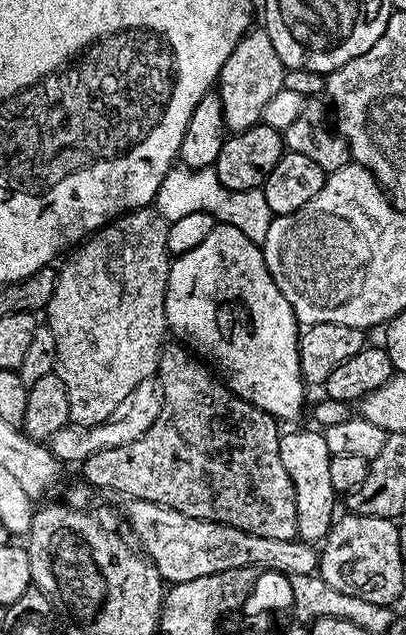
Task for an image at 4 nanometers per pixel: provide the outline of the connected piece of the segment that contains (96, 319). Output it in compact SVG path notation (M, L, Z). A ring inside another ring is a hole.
M156 209L130 210L89 235L59 266L55 292L51 292L47 307L47 325L51 336L55 336L55 372L59 380L63 380L63 388L67 388L70 423L94 426L107 421L115 408L135 392L140 382L156 375L157 361L161 359L161 351L167 342L165 289L171 265L168 231L169 223Z

